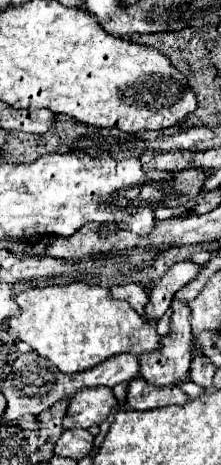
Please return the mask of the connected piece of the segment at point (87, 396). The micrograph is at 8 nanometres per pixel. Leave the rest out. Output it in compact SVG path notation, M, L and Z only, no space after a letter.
M92 386L78 390L68 398L68 412L64 416L64 428L90 428L106 420L116 406L112 388Z

